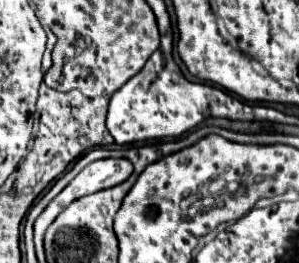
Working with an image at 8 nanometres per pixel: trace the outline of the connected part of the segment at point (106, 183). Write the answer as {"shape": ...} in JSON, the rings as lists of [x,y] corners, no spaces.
{"shape":[[[100,159],[94,161],[90,165],[86,165],[64,189],[62,193],[58,193],[50,205],[44,209],[42,217],[44,219],[54,219],[64,207],[68,207],[72,201],[102,191],[102,189],[110,189],[114,185],[124,183],[130,175],[132,175],[134,167],[128,159]]]}

